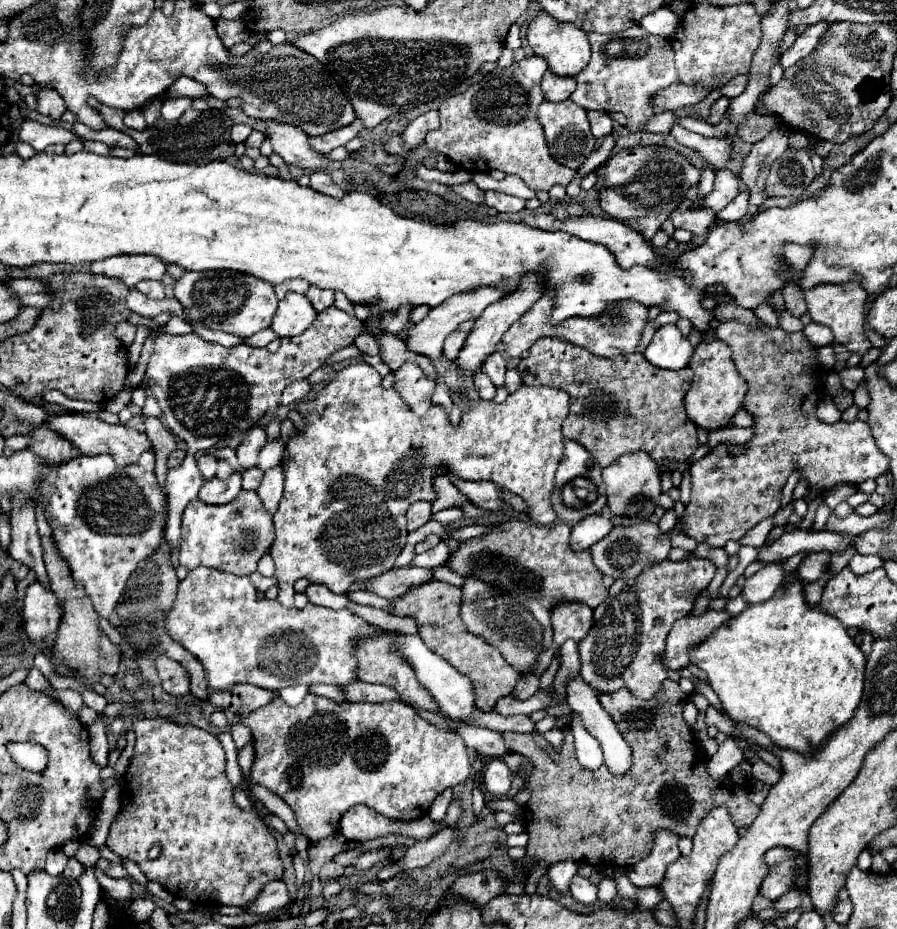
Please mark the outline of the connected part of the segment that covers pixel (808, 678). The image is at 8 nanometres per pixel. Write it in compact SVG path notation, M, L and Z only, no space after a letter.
M796 582L796 584L790 584L790 586L782 586L770 600L766 602L760 602L756 606L750 606L746 608L740 616L734 616L732 620L728 620L724 626L720 626L706 642L702 642L700 646L696 646L694 650L690 650L690 662L698 668L702 668L708 676L708 682L712 686L712 690L718 694L720 702L722 702L722 708L724 712L736 720L736 722L742 722L742 724L748 724L760 732L764 732L774 746L778 748L790 748L794 752L800 752L804 756L810 756L812 748L816 748L818 744L822 744L836 728L848 724L854 716L854 710L858 708L860 704L860 696L862 696L862 686L864 686L864 666L866 666L866 656L862 654L860 646L852 640L852 636L848 634L848 630L840 624L840 620L836 620L834 616L818 610L818 608L810 608L804 600L804 592L802 592L802 584Z

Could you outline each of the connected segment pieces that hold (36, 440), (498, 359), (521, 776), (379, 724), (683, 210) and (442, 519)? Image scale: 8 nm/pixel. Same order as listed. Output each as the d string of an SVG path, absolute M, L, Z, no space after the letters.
M38 428L32 434L30 450L44 460L44 466L56 466L64 464L76 456L80 456L80 450L74 448L68 440L60 438L56 432L50 432L48 428Z
M492 354L486 364L484 364L484 372L490 376L490 380L494 382L496 388L504 386L504 374L506 374L506 362L502 358L502 354Z
M506 754L502 760L504 760L506 766L512 770L512 788L508 790L506 798L514 798L516 792L518 792L518 790L522 788L522 784L526 782L526 778L530 776L532 764L530 764L524 756L520 756L520 754Z
M308 694L296 708L292 708L276 696L264 708L242 716L242 724L246 724L254 736L256 758L250 770L252 780L278 794L292 808L302 834L310 842L336 834L344 812L356 804L364 804L394 820L420 818L428 814L430 804L440 792L464 782L472 768L468 748L456 732L444 732L428 724L428 720L420 718L416 710L402 700L388 704L338 704Z
M690 188L686 200L678 206L676 212L670 214L670 220L674 222L676 228L684 228L692 234L706 234L714 228L716 224L716 214L710 212L710 208L698 208L698 210L692 210L690 204L698 200L698 188Z
M448 508L448 510L440 510L432 516L432 520L440 522L440 524L450 524L450 522L456 522L458 520L458 510L456 508Z

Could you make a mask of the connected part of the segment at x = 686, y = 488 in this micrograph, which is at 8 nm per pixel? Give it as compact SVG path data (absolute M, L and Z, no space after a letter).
M689 471L682 473L681 485L679 487L680 499L684 505L687 505L691 496L691 482Z

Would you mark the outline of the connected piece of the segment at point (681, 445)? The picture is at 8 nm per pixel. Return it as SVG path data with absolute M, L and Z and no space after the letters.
M540 338L532 348L530 356L520 360L518 366L524 384L544 384L552 388L560 388L570 394L570 414L562 424L562 434L568 440L576 440L582 444L594 458L608 466L622 454L630 452L646 452L650 454L662 472L668 468L664 466L666 460L672 460L676 464L688 462L688 458L698 448L696 440L696 426L692 420L688 420L688 414L684 410L684 396L690 388L694 372L686 366L682 370L662 370L658 366L652 366L642 354L628 354L618 358L598 358L586 348L556 340L556 338Z

